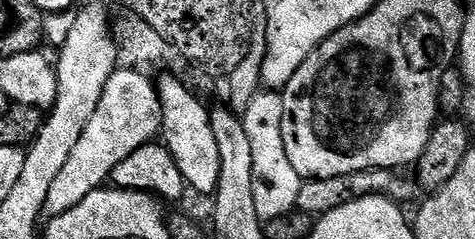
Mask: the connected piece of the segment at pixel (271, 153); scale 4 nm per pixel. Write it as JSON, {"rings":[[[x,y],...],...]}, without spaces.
{"rings":[[[269,89],[260,90],[240,118],[244,130],[248,132],[248,141],[252,145],[252,201],[256,205],[256,213],[260,217],[270,217],[275,213],[295,210],[304,180],[300,173],[296,173],[292,161],[288,161],[288,152],[284,149],[284,129],[282,128],[284,101],[281,94]]]}

